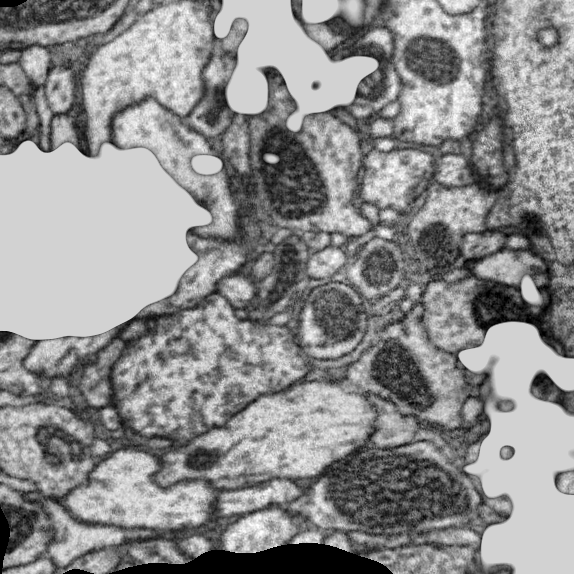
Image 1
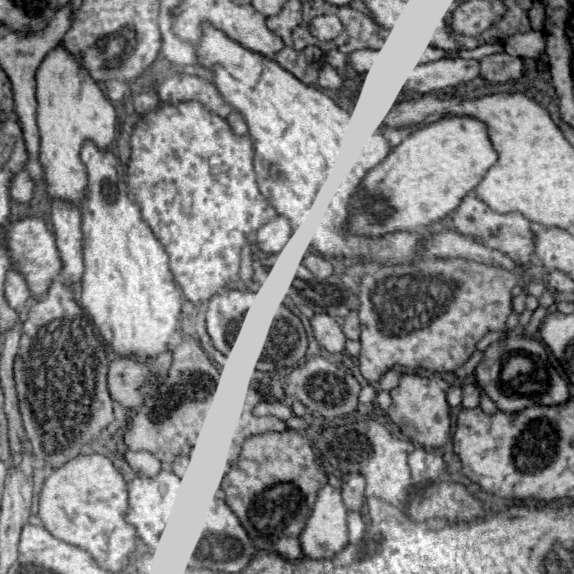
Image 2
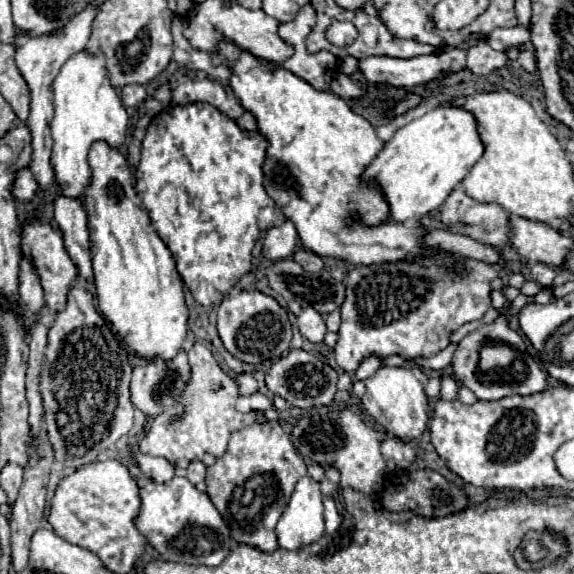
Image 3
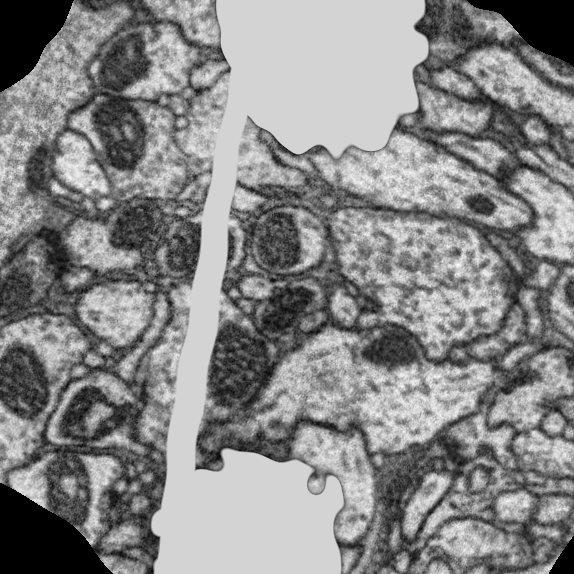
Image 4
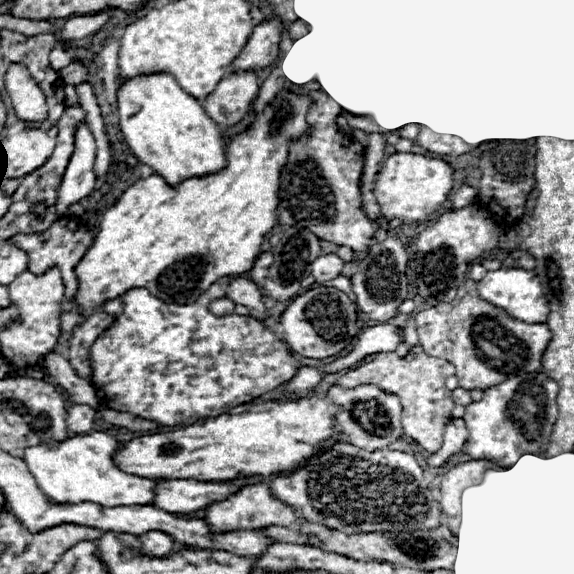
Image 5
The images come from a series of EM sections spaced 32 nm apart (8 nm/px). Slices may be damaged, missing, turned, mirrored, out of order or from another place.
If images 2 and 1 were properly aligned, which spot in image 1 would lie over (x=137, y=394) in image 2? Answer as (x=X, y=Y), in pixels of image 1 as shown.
(x=404, y=419)

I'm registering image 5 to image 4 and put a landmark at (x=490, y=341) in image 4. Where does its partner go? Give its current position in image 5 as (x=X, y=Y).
(x=94, y=336)

